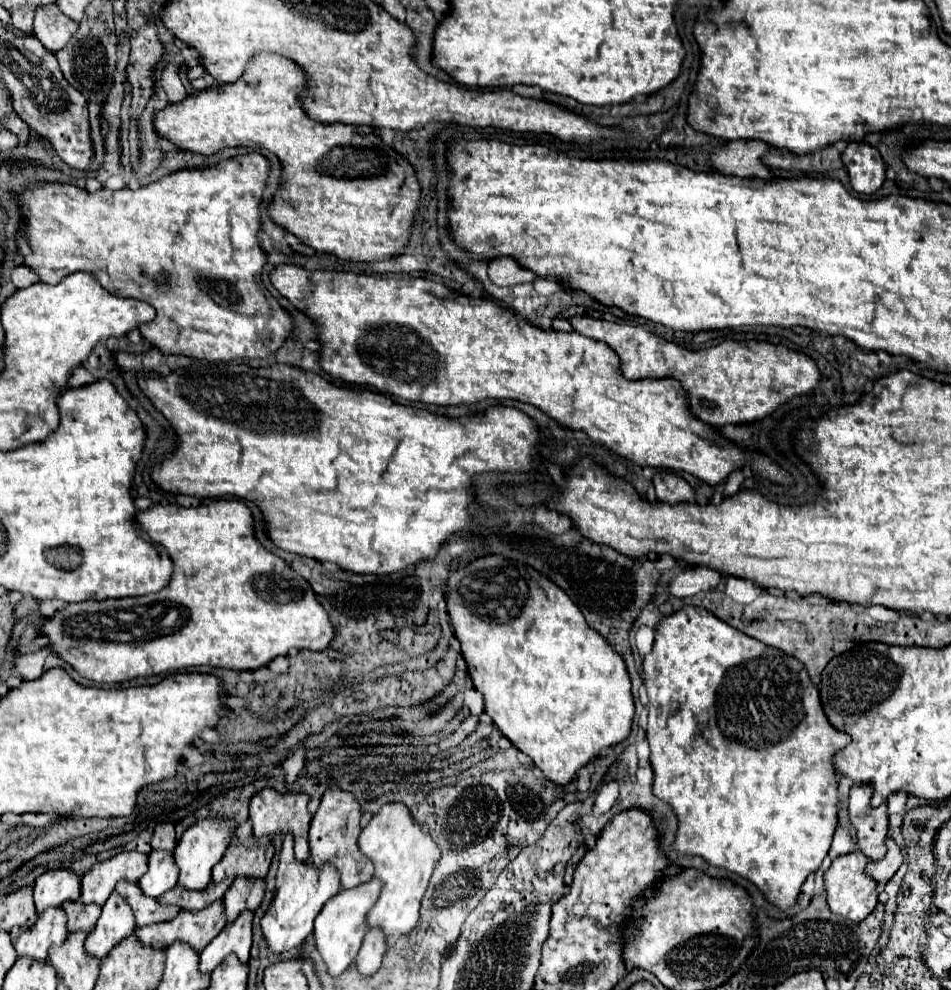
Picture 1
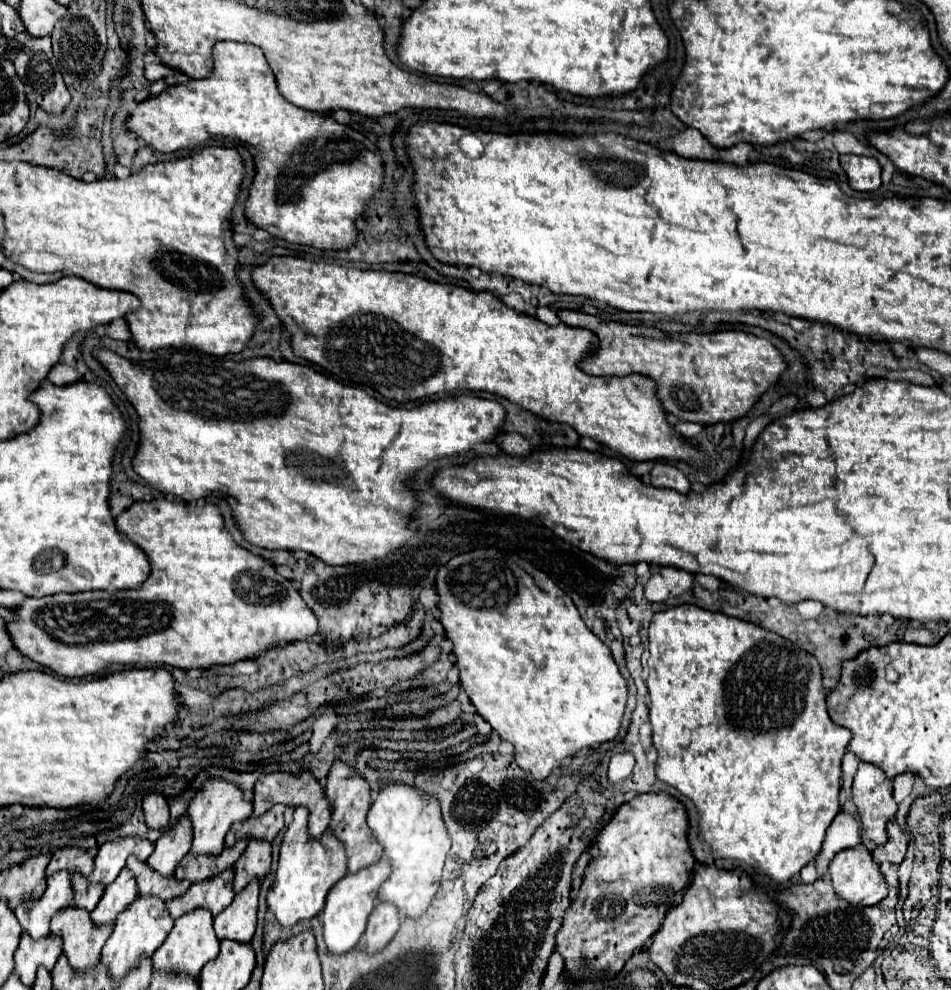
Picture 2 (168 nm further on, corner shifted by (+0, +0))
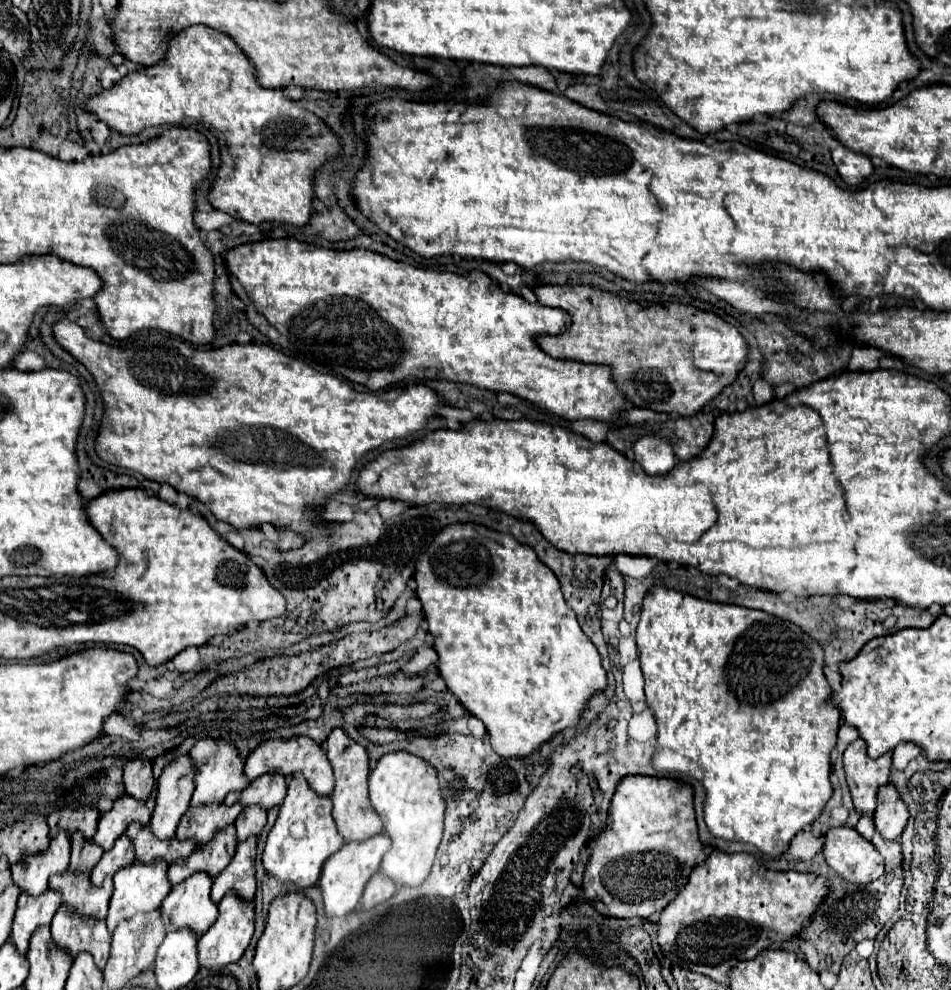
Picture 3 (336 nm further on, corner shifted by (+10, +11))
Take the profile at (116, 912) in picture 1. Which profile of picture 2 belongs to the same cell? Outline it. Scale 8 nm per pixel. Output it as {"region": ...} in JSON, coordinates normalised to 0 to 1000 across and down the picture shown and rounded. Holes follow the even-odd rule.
{"region":[[[131,876],[129,882],[125,882],[125,886],[117,894],[110,896],[110,902],[108,902],[106,910],[102,912],[100,920],[96,922],[96,928],[100,930],[100,934],[113,934],[142,906],[144,906],[144,890],[142,890],[140,882]]]}

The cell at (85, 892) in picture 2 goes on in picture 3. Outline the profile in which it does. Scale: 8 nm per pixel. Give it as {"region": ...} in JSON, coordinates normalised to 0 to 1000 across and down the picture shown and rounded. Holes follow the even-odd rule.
{"region":[[[85,842],[75,844],[75,873],[73,873],[75,881],[94,883],[100,877],[100,873],[106,869],[106,865],[108,859],[104,855],[89,848]]]}

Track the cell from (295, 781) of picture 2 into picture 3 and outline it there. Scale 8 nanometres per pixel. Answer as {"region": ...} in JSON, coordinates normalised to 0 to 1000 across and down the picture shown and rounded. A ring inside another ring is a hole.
{"region":[[[314,743],[308,747],[281,747],[274,754],[270,754],[258,768],[260,790],[266,790],[274,782],[281,782],[281,780],[289,780],[289,782],[298,782],[298,784],[306,784],[306,782],[317,780],[327,790],[327,796],[333,804],[346,804],[350,800],[350,794],[352,794],[350,778],[344,770],[344,764],[340,762],[338,754],[331,752],[323,743]]]}

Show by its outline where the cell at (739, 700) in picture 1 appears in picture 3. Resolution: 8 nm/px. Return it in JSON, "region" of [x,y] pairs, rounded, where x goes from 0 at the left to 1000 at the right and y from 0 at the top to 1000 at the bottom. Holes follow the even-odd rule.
{"region":[[[695,592],[685,594],[676,606],[674,626],[670,632],[670,653],[672,653],[674,677],[678,683],[680,713],[685,715],[685,719],[691,727],[691,752],[689,752],[689,762],[685,766],[687,776],[699,778],[699,780],[716,780],[739,792],[739,796],[741,796],[741,808],[739,808],[741,832],[750,844],[760,846],[760,848],[775,848],[775,851],[792,853],[800,861],[804,861],[813,867],[823,863],[830,857],[832,848],[861,826],[868,810],[876,802],[876,796],[872,790],[872,782],[874,782],[872,762],[878,756],[884,721],[876,711],[870,709],[870,705],[874,703],[874,695],[865,683],[863,653],[857,646],[853,646],[838,630],[834,630],[830,626],[821,626],[807,618],[790,616],[790,614],[781,614],[781,612],[752,610],[752,608],[735,606],[725,600],[718,600],[718,598],[712,598],[706,594],[695,594]]]}

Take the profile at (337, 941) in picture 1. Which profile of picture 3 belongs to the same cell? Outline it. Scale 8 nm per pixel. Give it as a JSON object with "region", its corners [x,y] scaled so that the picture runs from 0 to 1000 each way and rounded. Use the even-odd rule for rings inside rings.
{"region":[[[396,842],[388,846],[386,851],[367,851],[361,853],[356,861],[352,861],[338,879],[335,887],[335,897],[340,901],[340,915],[342,915],[342,925],[344,927],[363,927],[369,923],[380,909],[382,897],[388,891],[388,887],[399,879],[403,863],[409,859],[411,848],[405,842]]]}

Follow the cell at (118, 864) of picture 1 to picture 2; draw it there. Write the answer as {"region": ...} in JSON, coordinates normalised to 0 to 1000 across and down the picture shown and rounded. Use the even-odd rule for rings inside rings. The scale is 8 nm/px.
{"region":[[[129,845],[121,849],[113,849],[104,856],[100,866],[100,878],[96,882],[96,890],[106,890],[115,894],[121,890],[125,880],[131,876],[136,864],[144,864],[146,868],[155,868],[161,862],[161,852],[148,845]]]}

